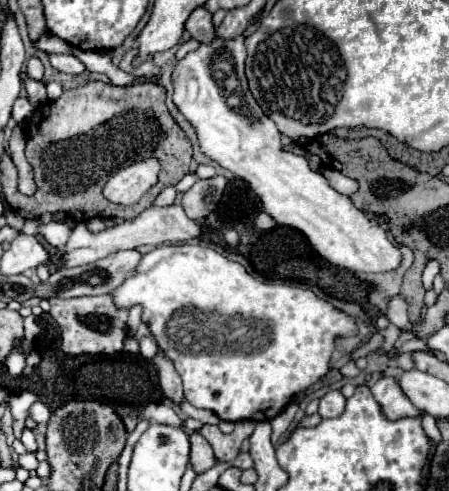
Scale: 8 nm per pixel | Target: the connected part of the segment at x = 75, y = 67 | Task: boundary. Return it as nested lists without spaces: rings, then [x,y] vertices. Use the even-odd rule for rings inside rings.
[[[50,55],[50,63],[54,69],[62,73],[84,73],[86,71],[84,63],[76,59],[74,55]]]

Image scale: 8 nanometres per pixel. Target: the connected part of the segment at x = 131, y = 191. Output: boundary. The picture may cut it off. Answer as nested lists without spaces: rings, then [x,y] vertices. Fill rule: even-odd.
[[[150,157],[146,161],[132,163],[130,167],[118,171],[114,177],[108,179],[104,187],[106,199],[120,205],[132,205],[142,199],[144,193],[158,181],[158,159]]]

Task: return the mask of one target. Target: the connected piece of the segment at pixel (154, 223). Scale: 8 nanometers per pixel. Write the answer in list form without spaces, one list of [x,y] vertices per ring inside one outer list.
[[[170,205],[170,207],[150,207],[138,215],[138,219],[124,221],[120,225],[112,225],[102,233],[90,233],[84,223],[78,223],[72,229],[72,235],[64,247],[64,263],[66,267],[78,267],[86,263],[94,263],[114,251],[120,249],[138,249],[140,245],[160,245],[160,243],[176,243],[176,241],[186,241],[192,237],[198,237],[202,231],[202,225],[198,221],[192,221],[186,217],[184,209],[180,205]]]

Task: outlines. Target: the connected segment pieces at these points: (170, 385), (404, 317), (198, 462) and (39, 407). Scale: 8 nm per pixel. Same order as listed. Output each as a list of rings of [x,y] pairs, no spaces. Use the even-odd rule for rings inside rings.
[[[158,347],[158,353],[156,353],[156,357],[152,361],[154,361],[156,369],[158,369],[158,379],[160,379],[160,387],[162,387],[164,395],[170,401],[174,401],[176,405],[180,405],[182,399],[184,399],[184,387],[182,387],[180,375],[174,369],[172,359],[166,357],[166,353]]]
[[[398,295],[398,297],[392,297],[390,303],[388,303],[388,311],[386,311],[386,317],[390,323],[394,323],[400,331],[402,331],[402,337],[416,337],[414,333],[414,323],[408,321],[408,313],[406,313],[406,301]]]
[[[200,433],[190,435],[190,447],[192,447],[190,449],[190,463],[192,463],[196,473],[204,473],[218,463],[214,449],[210,447],[210,443]]]
[[[34,403],[32,407],[30,407],[30,415],[32,415],[32,419],[36,421],[36,423],[46,423],[48,419],[50,419],[50,409],[44,405],[44,403]]]

